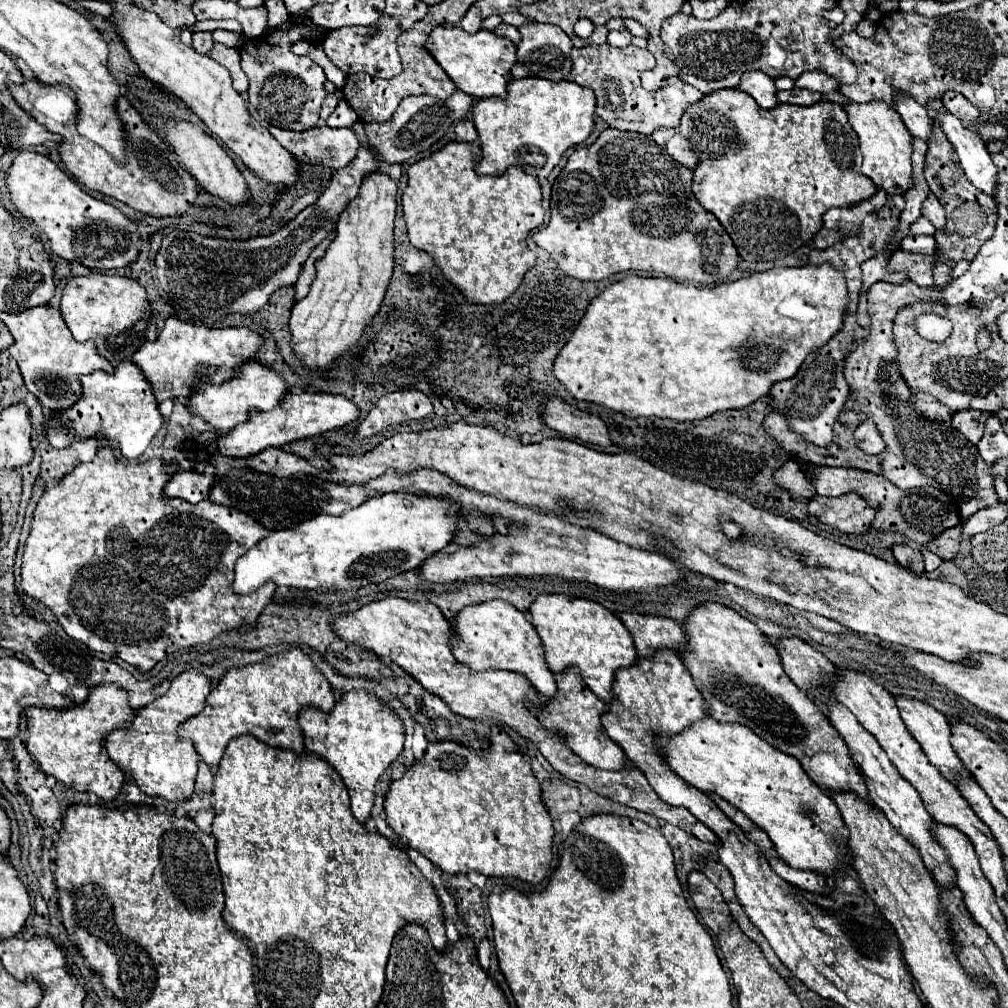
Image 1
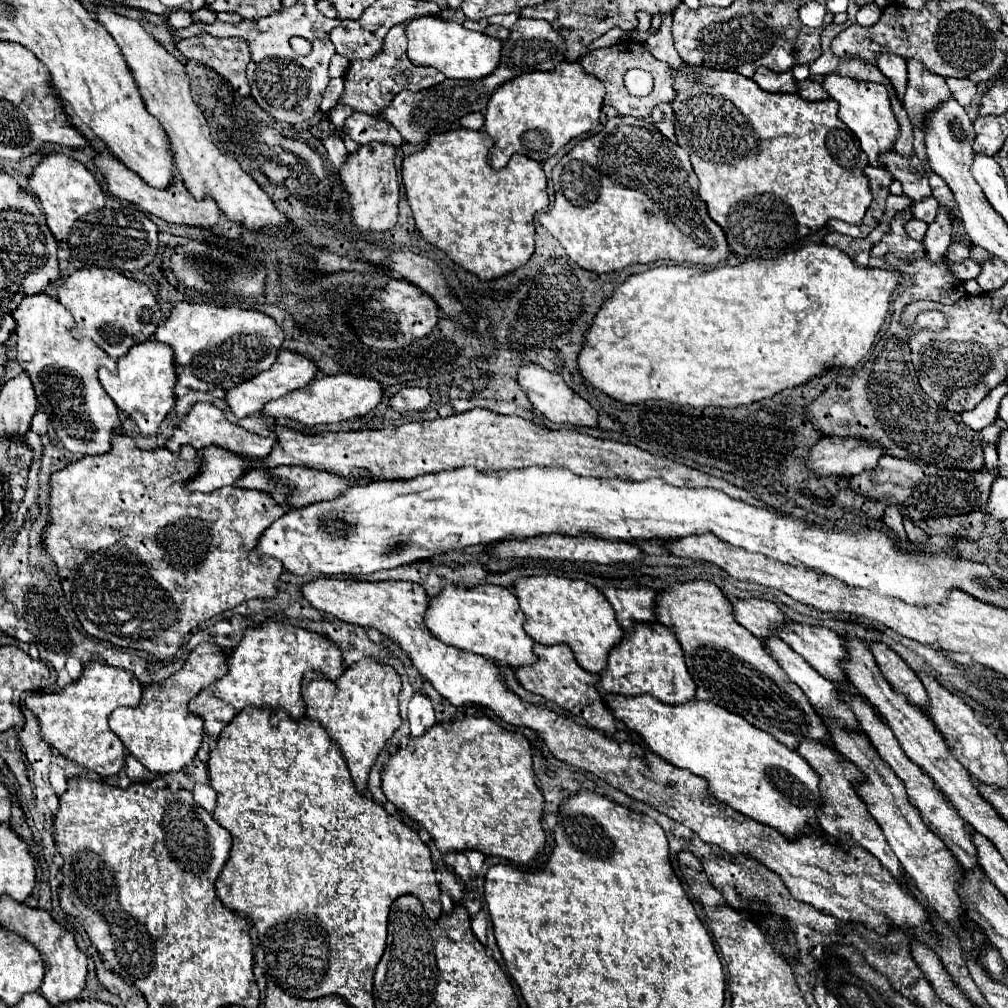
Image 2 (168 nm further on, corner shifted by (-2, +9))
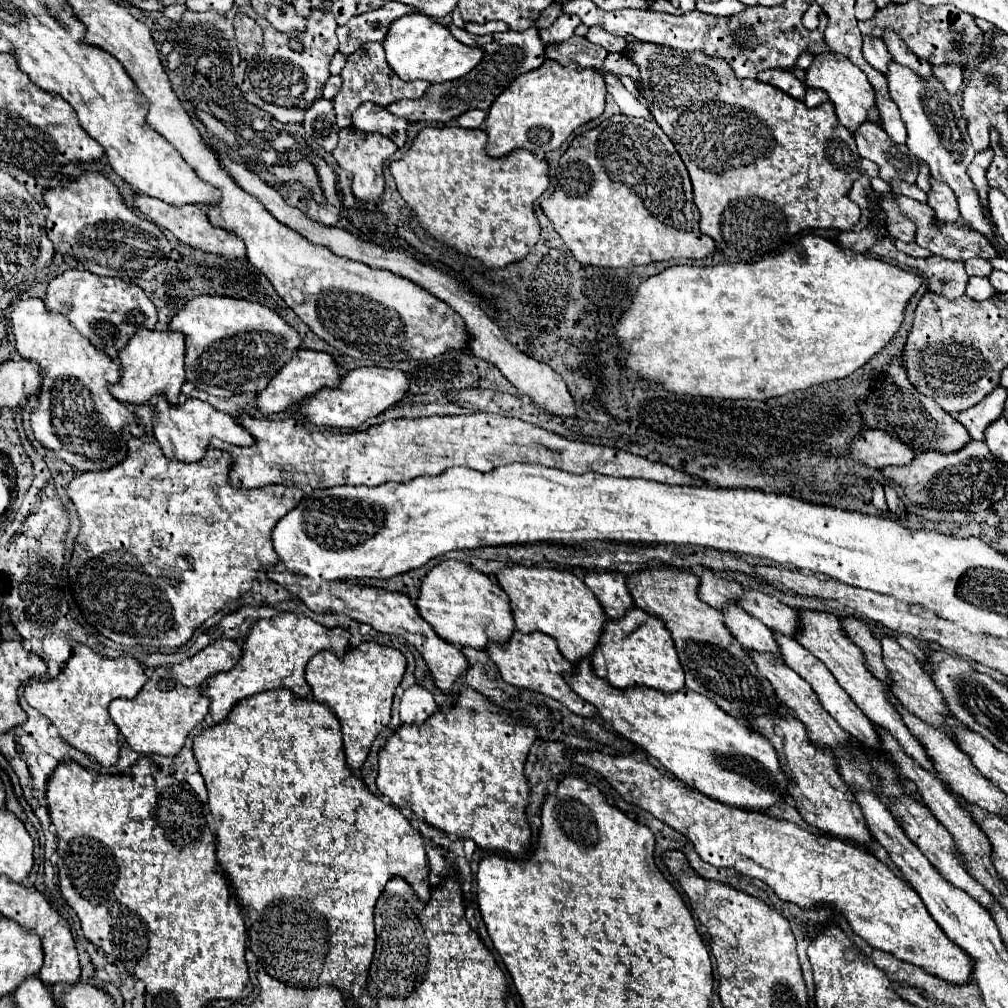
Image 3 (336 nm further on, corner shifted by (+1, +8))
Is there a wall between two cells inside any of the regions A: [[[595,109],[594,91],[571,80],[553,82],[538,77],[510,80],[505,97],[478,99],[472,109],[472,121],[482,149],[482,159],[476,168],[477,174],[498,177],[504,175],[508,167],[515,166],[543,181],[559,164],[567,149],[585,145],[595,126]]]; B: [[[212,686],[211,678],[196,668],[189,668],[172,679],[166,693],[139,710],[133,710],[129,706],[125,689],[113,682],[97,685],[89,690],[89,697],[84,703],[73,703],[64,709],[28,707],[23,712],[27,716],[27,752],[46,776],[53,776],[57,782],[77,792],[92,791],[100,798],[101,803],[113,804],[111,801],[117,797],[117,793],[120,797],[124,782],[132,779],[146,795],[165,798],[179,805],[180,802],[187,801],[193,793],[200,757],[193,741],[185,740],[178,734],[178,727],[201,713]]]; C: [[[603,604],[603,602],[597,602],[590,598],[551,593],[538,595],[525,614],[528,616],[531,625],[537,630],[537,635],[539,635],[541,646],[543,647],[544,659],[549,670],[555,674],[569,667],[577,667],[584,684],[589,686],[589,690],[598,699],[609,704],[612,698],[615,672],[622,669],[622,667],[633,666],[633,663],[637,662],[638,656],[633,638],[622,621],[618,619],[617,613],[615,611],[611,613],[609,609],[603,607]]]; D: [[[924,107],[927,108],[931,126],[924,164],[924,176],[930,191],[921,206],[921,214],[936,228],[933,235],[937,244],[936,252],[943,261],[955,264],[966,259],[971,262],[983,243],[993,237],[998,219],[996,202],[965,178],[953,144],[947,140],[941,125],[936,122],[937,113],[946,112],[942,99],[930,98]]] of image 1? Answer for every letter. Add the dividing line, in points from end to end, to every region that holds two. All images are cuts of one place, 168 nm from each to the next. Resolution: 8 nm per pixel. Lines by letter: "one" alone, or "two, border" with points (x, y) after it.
A: one
B: two, border (136, 710), (129, 726), (114, 729), (104, 741), (106, 753), (127, 778)
C: one
D: two, border (930, 189), (944, 211), (944, 226), (936, 230)

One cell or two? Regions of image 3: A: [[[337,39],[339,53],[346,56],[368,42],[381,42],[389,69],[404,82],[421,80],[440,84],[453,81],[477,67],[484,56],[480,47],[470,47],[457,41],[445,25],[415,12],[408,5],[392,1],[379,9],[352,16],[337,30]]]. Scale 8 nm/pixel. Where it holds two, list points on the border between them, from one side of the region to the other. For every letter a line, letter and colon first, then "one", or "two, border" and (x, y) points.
A: two, border (414, 12), (398, 16), (387, 27), (381, 42)

